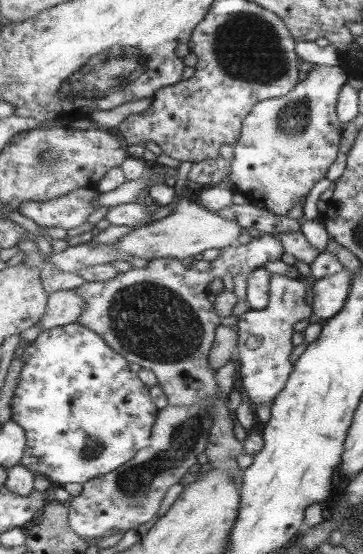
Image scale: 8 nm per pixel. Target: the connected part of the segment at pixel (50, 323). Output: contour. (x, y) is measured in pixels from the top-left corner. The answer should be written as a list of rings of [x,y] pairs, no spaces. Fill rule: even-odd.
[[[63,289],[50,294],[48,311],[37,327],[41,331],[49,331],[73,324],[81,318],[83,313],[83,297],[74,289]]]

